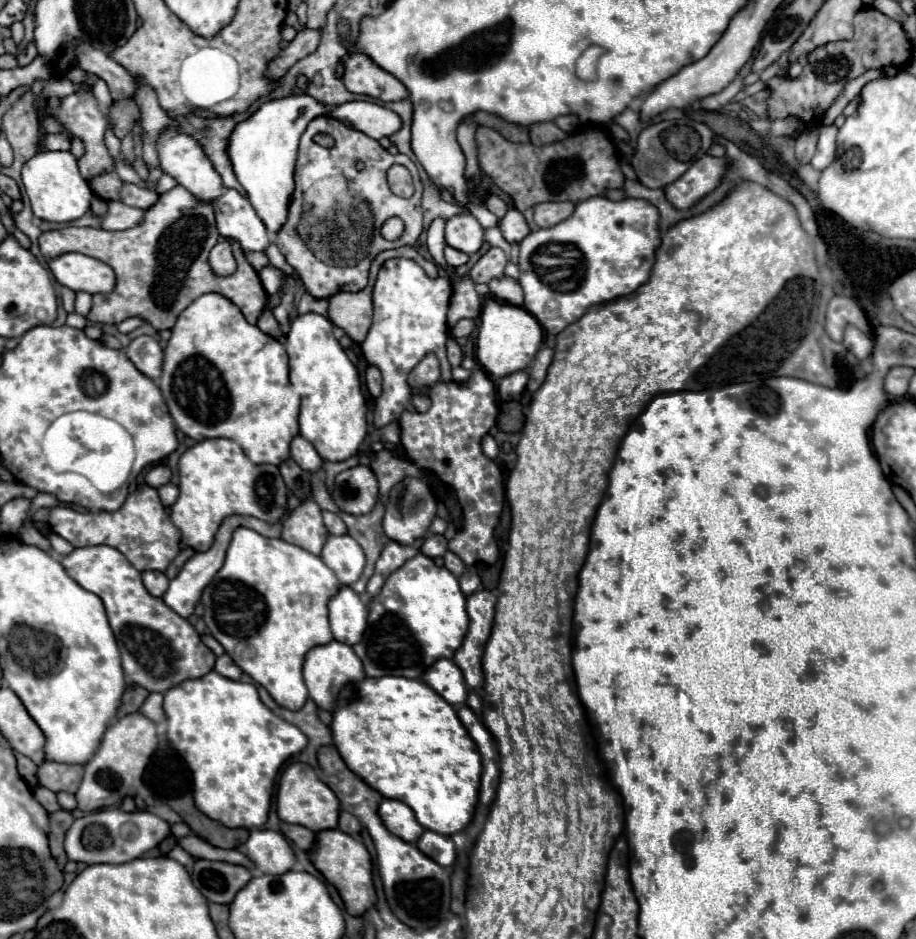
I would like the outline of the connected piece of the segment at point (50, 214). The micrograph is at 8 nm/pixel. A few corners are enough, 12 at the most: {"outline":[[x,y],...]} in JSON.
{"outline":[[37,152],[23,166],[35,216],[69,222],[89,210],[71,152]]}

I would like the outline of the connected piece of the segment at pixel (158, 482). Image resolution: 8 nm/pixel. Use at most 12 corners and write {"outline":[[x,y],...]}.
{"outline":[[157,464],[145,474],[145,482],[153,488],[171,480],[171,470]]}

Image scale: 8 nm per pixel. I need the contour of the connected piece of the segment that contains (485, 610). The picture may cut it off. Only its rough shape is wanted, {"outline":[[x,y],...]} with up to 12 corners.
{"outline":[[467,596],[469,632],[453,662],[471,688],[483,684],[483,650],[497,596]]}

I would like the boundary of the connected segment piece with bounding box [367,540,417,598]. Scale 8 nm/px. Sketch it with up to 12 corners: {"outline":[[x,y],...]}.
{"outline":[[389,540],[375,574],[367,584],[367,596],[379,594],[391,572],[417,554],[413,546]]}

